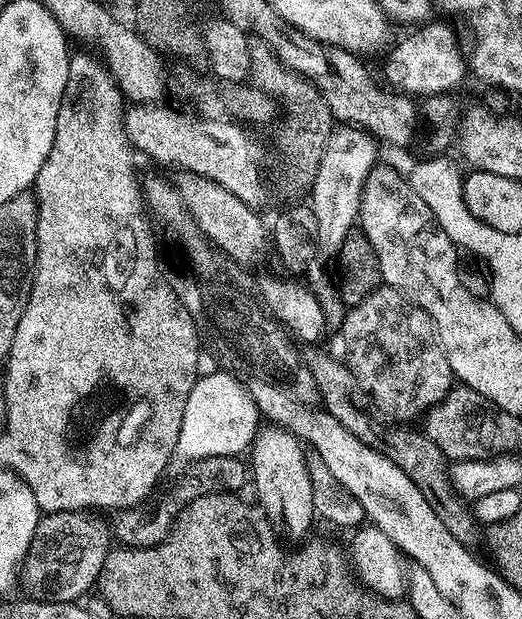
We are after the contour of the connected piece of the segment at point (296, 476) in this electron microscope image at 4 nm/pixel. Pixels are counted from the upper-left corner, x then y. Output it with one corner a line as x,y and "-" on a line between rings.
269,424
253,439
252,452
251,482
257,485
256,501
269,518
269,523
282,539
304,539
304,534
315,523
315,515
311,500
311,476
307,476
306,451
301,439
290,430

